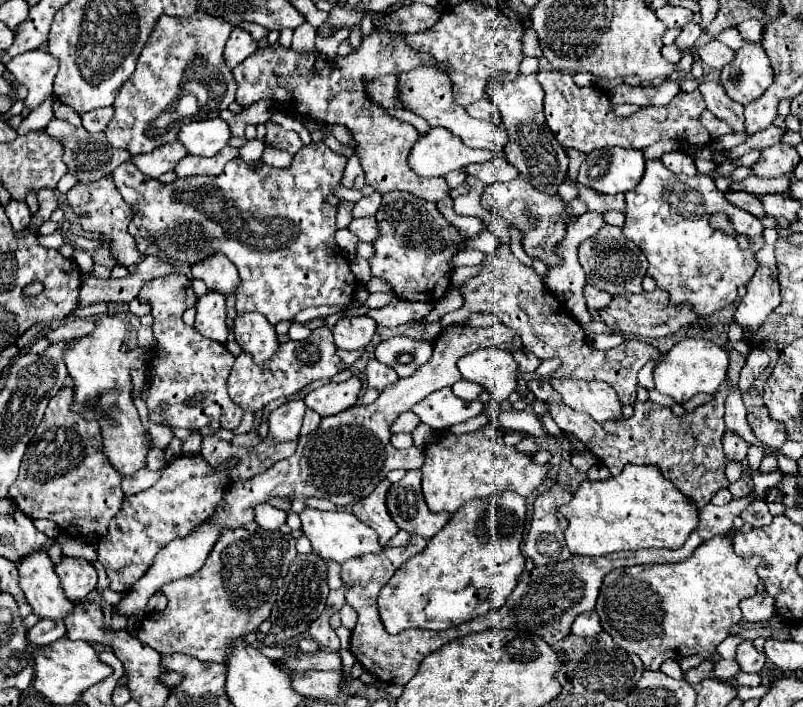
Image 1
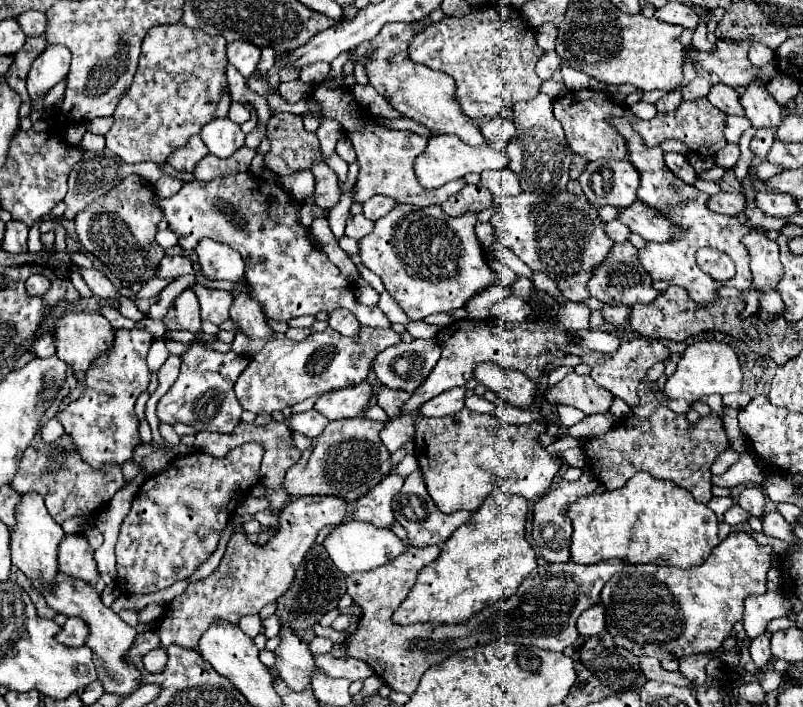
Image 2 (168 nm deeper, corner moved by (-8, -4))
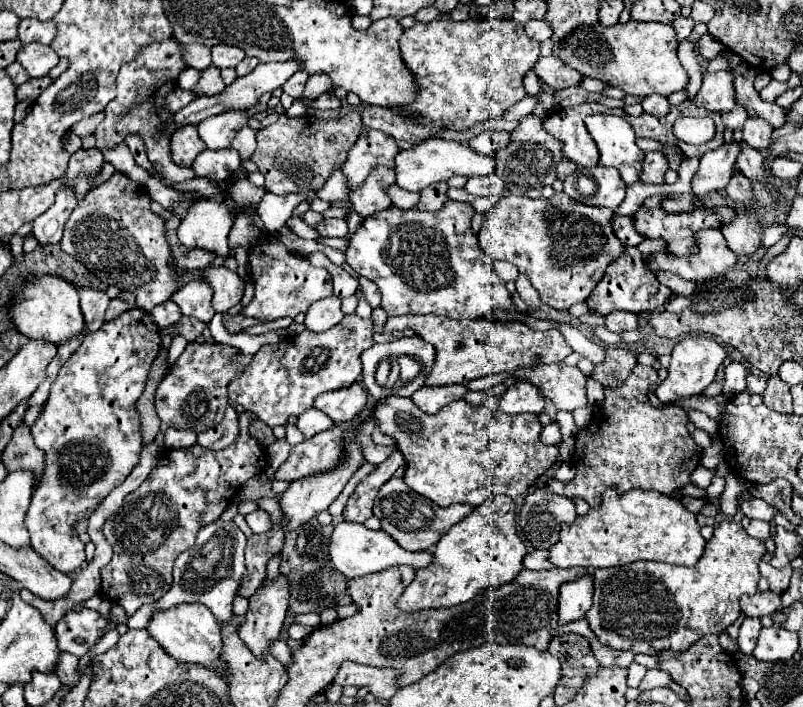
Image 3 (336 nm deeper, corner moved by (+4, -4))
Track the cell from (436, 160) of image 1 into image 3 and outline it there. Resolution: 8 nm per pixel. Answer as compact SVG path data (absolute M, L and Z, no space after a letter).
M427 139L421 145L409 149L409 151L399 151L395 155L395 175L397 175L397 185L403 187L405 191L421 191L429 187L431 183L447 181L453 175L465 175L465 177L475 177L475 175L489 175L495 171L495 159L479 155L471 151L471 147L463 147L457 141L447 141L447 139Z

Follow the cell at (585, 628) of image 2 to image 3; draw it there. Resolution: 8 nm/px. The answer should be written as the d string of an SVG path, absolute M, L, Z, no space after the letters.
M583 575L559 587L559 625L583 619L593 605L593 575Z

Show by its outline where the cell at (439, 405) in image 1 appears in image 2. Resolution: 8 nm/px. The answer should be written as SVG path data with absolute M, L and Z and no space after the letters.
M457 387L433 397L425 405L421 405L419 411L425 417L447 417L461 411L463 407L465 407L465 387Z

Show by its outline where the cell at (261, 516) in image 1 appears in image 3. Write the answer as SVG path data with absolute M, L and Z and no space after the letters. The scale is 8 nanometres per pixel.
M261 509L245 515L245 521L247 521L247 525L251 527L253 533L265 533L265 531L269 531L269 527L271 527L269 515L265 515L265 511L261 511Z

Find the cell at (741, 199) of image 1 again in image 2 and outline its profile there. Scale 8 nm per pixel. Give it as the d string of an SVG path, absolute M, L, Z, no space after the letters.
M717 193L709 199L709 209L715 213L727 213L727 215L739 215L745 211L745 193Z

